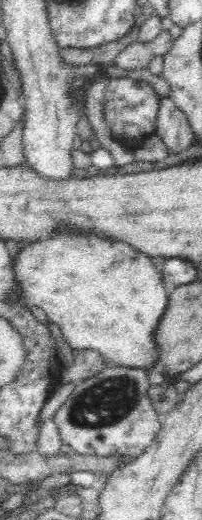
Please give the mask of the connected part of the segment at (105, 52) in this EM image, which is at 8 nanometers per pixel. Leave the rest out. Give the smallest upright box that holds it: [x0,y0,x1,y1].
[61,25,140,66]

